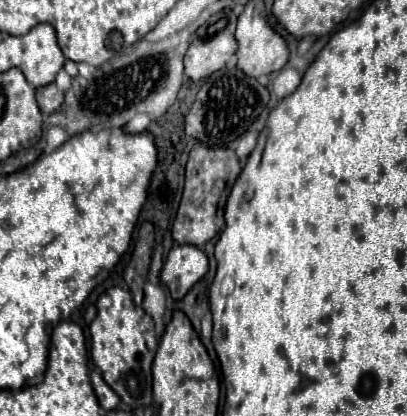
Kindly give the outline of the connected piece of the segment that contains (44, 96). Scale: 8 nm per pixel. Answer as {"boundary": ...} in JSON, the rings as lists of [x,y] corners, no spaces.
{"boundary":[[[52,82],[52,84],[46,84],[46,86],[36,88],[36,100],[38,100],[38,106],[40,106],[40,110],[44,114],[52,114],[54,110],[60,108],[60,104],[64,100],[64,94]]]}

